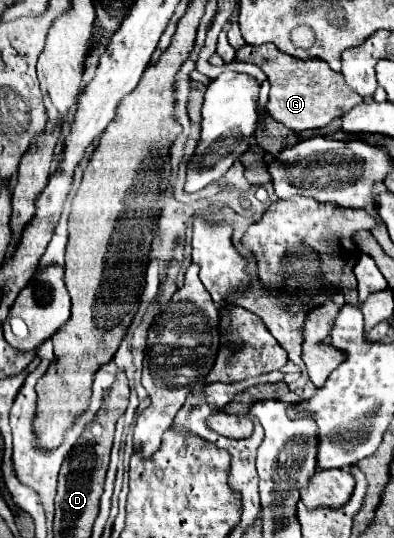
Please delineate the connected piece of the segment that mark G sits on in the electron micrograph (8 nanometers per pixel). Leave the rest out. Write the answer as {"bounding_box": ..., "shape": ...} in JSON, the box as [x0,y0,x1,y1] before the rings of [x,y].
{"bounding_box":[235,45,363,131],"shape":[[[243,45],[235,53],[235,61],[255,63],[261,67],[261,71],[267,75],[271,83],[269,101],[267,101],[267,113],[283,123],[285,127],[293,131],[305,131],[305,129],[317,129],[325,127],[337,117],[343,117],[349,109],[359,105],[363,97],[359,97],[351,87],[345,85],[345,79],[341,73],[335,73],[325,65],[321,59],[309,59],[301,61],[291,55],[285,55],[277,51],[273,45]]]}

